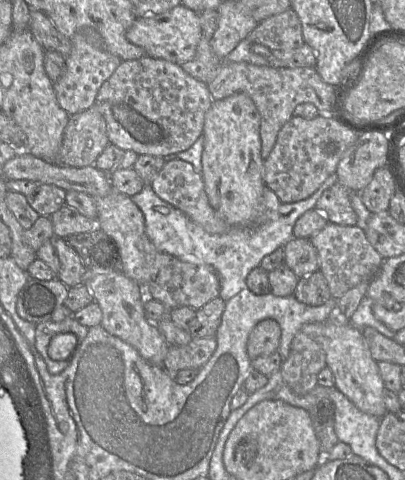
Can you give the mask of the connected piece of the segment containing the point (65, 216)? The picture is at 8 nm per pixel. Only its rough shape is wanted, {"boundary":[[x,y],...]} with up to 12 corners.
{"boundary":[[67,205],[50,219],[55,237],[99,229],[88,218]]}

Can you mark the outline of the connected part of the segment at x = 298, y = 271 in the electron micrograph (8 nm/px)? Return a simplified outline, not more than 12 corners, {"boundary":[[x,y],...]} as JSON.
{"boundary":[[292,237],[284,263],[299,278],[319,270],[309,239]]}

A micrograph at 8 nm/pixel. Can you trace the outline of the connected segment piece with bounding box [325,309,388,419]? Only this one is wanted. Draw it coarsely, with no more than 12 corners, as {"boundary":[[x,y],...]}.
{"boundary":[[339,309],[325,321],[335,387],[361,411],[388,412],[378,363]]}

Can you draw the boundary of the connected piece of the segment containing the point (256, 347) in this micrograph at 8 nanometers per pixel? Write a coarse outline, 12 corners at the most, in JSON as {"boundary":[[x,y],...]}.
{"boundary":[[276,320],[258,322],[248,337],[252,360],[278,351]]}

